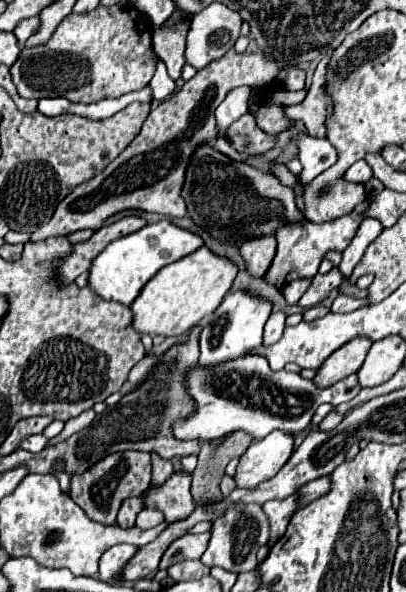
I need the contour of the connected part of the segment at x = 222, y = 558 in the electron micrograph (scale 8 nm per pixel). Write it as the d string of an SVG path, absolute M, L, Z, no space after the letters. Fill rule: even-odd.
M256 503L230 507L220 519L212 523L212 539L206 553L202 555L202 563L208 567L222 567L232 573L246 573L258 565L256 551L264 543L268 543L268 519L262 507Z

